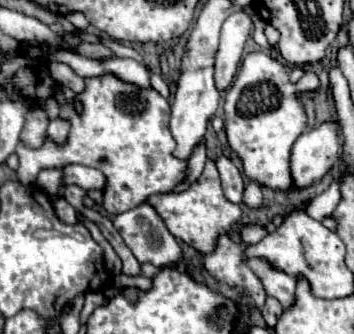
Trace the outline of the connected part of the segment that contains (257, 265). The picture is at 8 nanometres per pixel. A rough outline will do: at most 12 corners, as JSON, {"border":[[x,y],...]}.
{"border":[[248,260],[268,296],[294,306],[296,280],[266,260]]}

